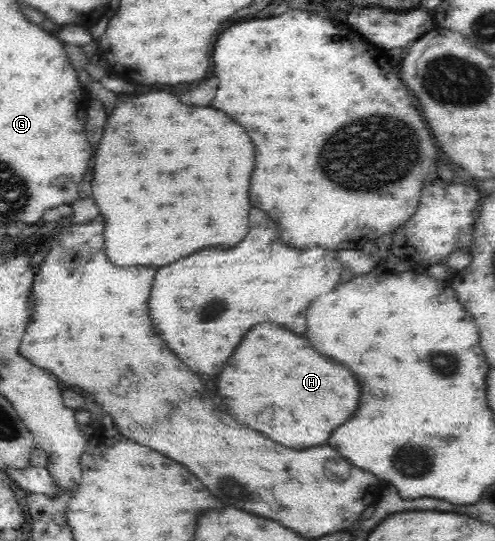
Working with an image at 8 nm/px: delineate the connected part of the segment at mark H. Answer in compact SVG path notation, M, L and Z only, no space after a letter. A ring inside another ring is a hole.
M259 323L243 337L233 357L227 361L227 365L217 377L217 391L223 397L227 405L227 413L231 417L235 417L239 423L249 425L251 429L265 433L269 439L293 449L325 445L333 429L345 423L349 415L357 411L353 407L359 399L357 383L345 367L329 363L323 355L311 349L305 337L297 337L295 333L285 331L273 323ZM263 407L271 411L271 417L265 411L265 423L259 421L259 413L263 411Z

